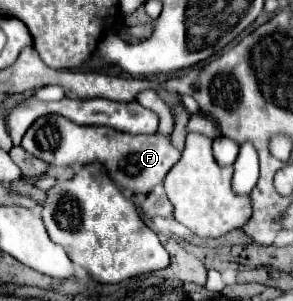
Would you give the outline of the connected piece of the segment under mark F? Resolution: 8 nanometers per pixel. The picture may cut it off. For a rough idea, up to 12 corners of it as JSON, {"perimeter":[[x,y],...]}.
{"perimeter":[[36,119],[22,147],[50,165],[102,163],[150,193],[180,153],[168,137]]}

